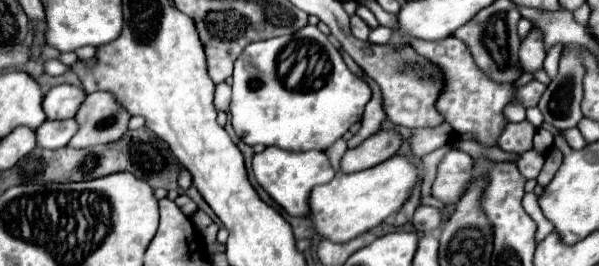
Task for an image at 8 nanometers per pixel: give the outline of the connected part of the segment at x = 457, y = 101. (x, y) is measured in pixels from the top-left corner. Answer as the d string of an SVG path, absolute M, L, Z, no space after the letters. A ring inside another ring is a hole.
M448 36L438 42L424 42L416 40L412 42L414 50L434 62L444 80L444 88L436 100L436 110L444 116L444 120L454 128L454 132L462 134L472 134L474 140L482 146L498 146L498 138L502 130L506 128L508 120L504 116L504 108L508 104L520 102L524 108L538 106L538 98L542 98L546 84L532 80L524 86L508 84L508 82L494 82L492 78L486 78L478 66L474 66L474 58L470 58L470 50L466 50L464 42L458 42L458 38Z

